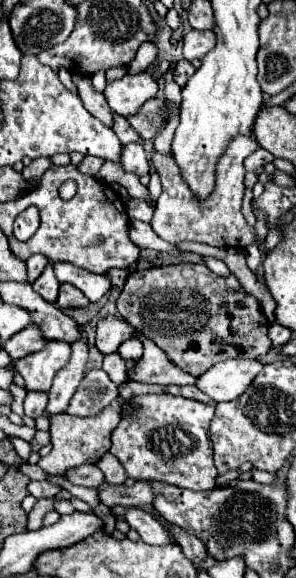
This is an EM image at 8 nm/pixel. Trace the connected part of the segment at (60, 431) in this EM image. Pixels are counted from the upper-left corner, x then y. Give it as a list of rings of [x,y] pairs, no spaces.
[[[116,398],[110,406],[106,406],[100,414],[96,416],[88,416],[88,418],[80,418],[80,416],[70,416],[70,414],[58,414],[58,416],[50,416],[50,434],[52,434],[52,452],[42,458],[42,464],[38,464],[44,472],[50,474],[64,474],[68,468],[76,468],[82,466],[90,460],[94,460],[98,454],[102,456],[104,452],[110,450],[110,434],[112,430],[118,426],[120,416],[118,410],[122,406],[122,398]]]

